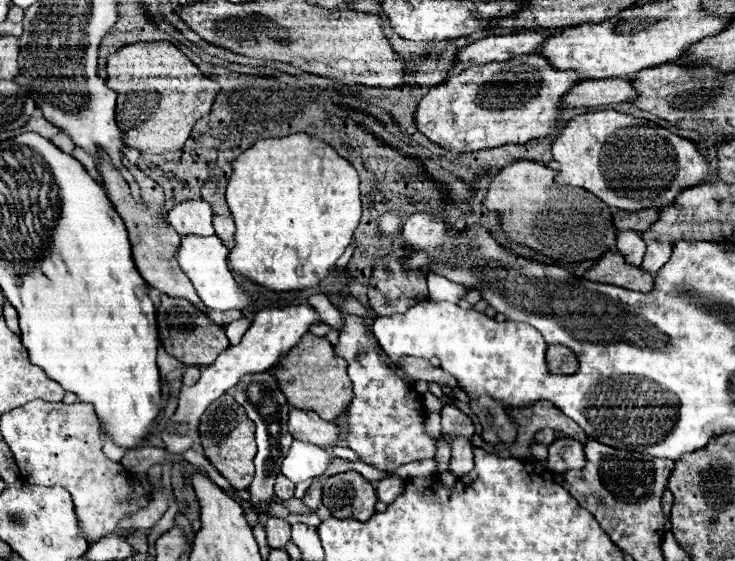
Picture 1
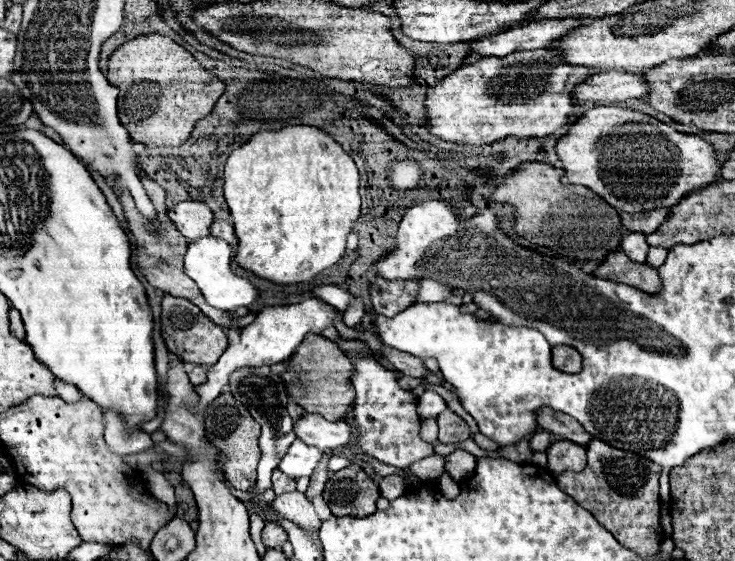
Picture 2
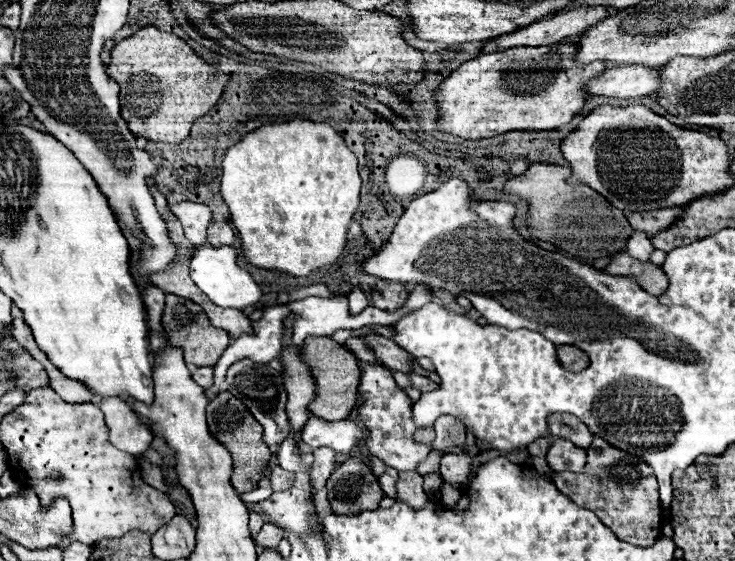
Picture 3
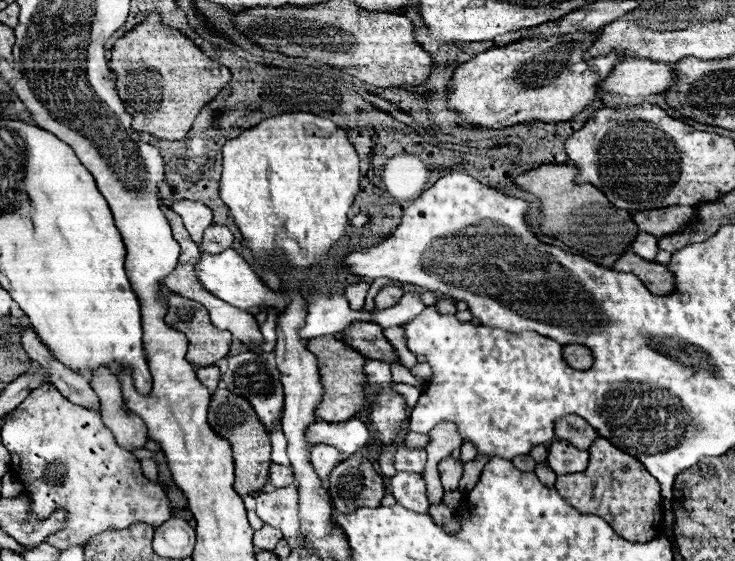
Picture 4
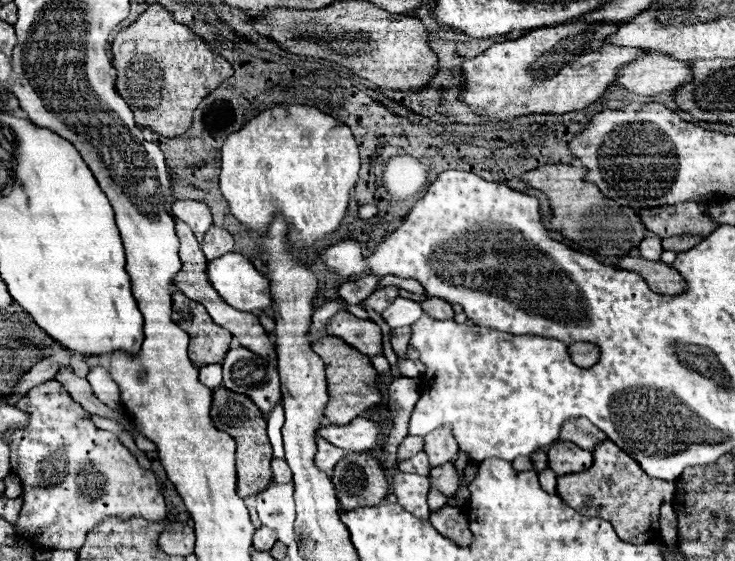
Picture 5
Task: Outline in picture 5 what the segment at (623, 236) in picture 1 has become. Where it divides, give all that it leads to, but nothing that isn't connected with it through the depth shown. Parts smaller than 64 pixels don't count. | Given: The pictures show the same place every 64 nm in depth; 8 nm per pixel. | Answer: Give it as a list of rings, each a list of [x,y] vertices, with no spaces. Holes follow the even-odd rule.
[[[648,234],[646,240],[642,240],[642,244],[640,244],[640,254],[642,254],[642,258],[646,258],[646,260],[656,262],[656,260],[660,260],[662,252],[664,252],[664,250],[662,250],[662,238],[660,238],[660,236]]]

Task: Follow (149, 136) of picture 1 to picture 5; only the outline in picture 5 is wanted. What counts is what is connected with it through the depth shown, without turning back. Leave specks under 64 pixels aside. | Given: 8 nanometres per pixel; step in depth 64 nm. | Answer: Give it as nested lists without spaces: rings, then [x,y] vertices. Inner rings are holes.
[[[152,4],[136,22],[116,34],[112,54],[112,64],[118,70],[116,88],[132,108],[136,124],[166,138],[182,136],[190,128],[192,112],[202,98],[234,72],[226,58],[216,54],[186,24],[176,22],[160,4]]]

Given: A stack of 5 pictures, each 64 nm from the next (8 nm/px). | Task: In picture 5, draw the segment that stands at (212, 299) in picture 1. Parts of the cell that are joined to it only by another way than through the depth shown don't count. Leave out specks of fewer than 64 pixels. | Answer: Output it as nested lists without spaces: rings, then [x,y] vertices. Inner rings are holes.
[[[236,252],[210,260],[208,278],[222,300],[240,312],[264,310],[272,304],[268,280]]]

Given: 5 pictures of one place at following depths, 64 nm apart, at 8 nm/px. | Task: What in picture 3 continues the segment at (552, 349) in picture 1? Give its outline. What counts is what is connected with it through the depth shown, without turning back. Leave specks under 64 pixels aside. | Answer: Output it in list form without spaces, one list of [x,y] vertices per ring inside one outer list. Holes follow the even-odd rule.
[[[558,346],[558,360],[570,372],[580,372],[590,364],[588,354],[576,346]]]

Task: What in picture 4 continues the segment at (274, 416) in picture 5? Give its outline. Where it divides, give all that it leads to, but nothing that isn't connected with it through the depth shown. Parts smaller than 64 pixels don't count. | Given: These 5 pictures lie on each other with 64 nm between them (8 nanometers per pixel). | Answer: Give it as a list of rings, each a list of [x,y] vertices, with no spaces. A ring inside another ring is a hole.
[[[274,424],[274,428],[270,430],[270,438],[272,438],[272,462],[290,466],[290,460],[288,460],[288,456],[286,456],[286,438],[284,438],[282,430],[280,430],[276,424]]]

